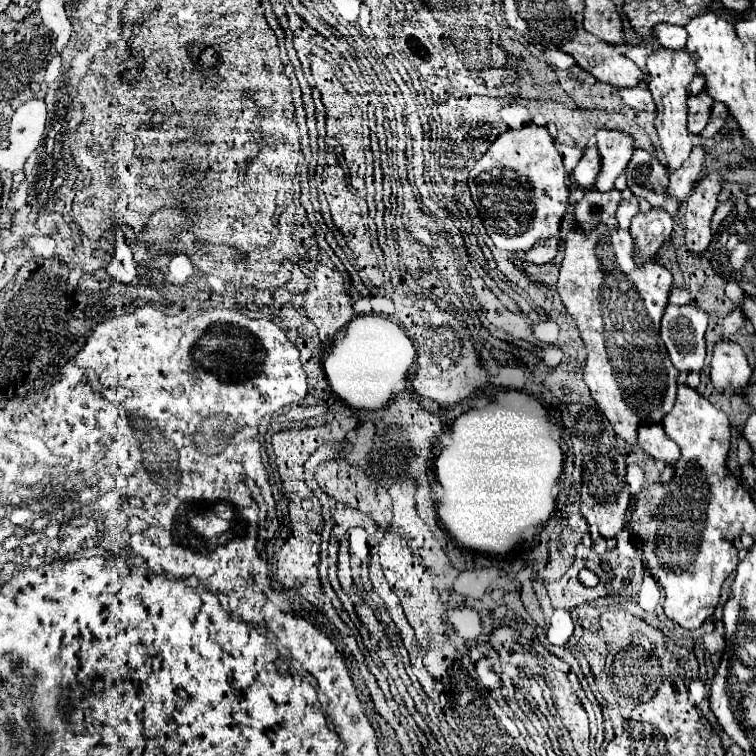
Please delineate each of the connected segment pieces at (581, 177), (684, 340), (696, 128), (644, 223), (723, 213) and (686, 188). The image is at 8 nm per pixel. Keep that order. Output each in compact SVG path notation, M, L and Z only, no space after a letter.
M590 146L584 150L584 156L580 158L578 166L574 168L574 178L580 186L590 188L596 180L596 174L600 174L600 154L596 146Z
M668 304L660 322L660 336L672 358L672 364L682 372L700 372L704 366L706 346L704 332L708 314L692 304Z
M706 88L700 92L700 94L692 94L688 98L688 130L692 134L700 134L708 120L710 120L710 112L712 112L712 106L714 106L714 100L708 98L708 92Z
M652 208L650 212L638 212L632 218L632 238L636 242L636 262L646 262L656 256L656 250L672 232L672 218L664 208Z
M728 198L726 202L720 202L720 204L718 204L718 208L716 208L714 216L712 216L712 232L718 230L720 222L722 222L724 218L728 218L734 208L736 208L736 200L734 200L734 198Z
M694 146L688 162L684 162L684 166L680 166L680 170L676 170L670 176L670 184L668 184L666 192L670 196L678 198L680 202L684 202L690 196L704 162L706 162L706 150L702 146Z

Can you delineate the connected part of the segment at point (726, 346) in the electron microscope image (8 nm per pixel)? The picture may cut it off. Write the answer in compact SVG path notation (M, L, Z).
M728 338L718 340L710 360L710 380L716 392L740 394L750 378L752 368L748 364L746 352Z

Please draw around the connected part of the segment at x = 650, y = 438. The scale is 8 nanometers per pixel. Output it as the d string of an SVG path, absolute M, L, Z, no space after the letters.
M662 424L642 426L638 430L638 444L650 458L662 460L666 466L674 468L680 460L680 448L666 436Z

